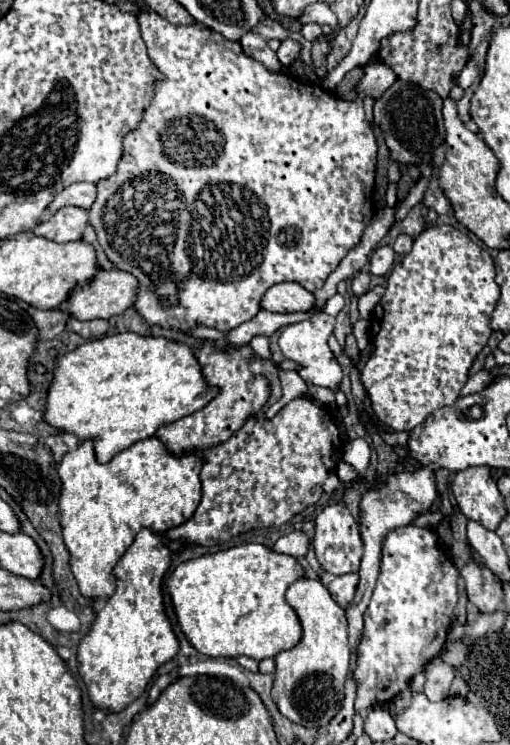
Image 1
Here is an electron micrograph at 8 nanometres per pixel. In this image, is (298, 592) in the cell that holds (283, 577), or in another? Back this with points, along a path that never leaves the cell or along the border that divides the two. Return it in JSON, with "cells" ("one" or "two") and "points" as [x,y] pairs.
{"cells":"two","points":[[274,658],[279,653],[291,650],[301,641],[301,622],[297,612],[287,603],[286,592],[295,581],[306,578]]}

